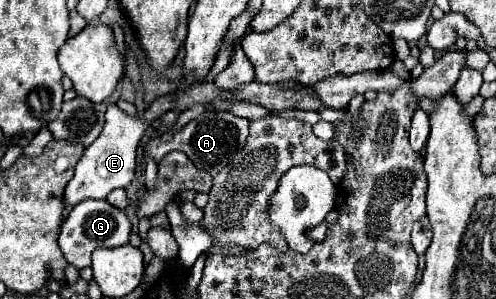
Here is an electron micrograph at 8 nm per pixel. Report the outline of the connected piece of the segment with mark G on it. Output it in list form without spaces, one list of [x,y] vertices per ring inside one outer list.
[[[85,199],[73,207],[73,211],[67,215],[65,223],[61,225],[59,233],[59,247],[65,255],[65,259],[75,267],[75,269],[85,269],[91,267],[91,253],[93,249],[99,247],[121,247],[129,243],[131,235],[131,221],[127,215],[109,205],[105,199]]]

